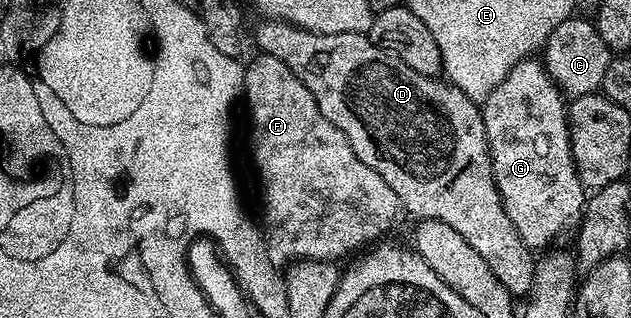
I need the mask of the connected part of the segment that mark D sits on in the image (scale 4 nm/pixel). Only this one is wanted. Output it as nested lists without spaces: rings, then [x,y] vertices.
[[[261,18],[261,21],[257,24],[257,29],[254,32],[252,29],[251,36],[252,39],[253,36],[257,39],[257,44],[261,47],[258,49],[264,55],[271,58],[279,58],[279,62],[283,62],[283,66],[287,66],[287,70],[291,70],[291,74],[295,74],[295,78],[299,78],[299,82],[303,82],[303,86],[307,86],[307,90],[311,90],[311,94],[315,98],[323,118],[327,118],[327,122],[331,122],[331,126],[339,126],[339,130],[343,130],[347,142],[351,142],[351,150],[355,150],[355,154],[359,159],[367,162],[367,166],[371,166],[371,170],[375,170],[379,174],[379,178],[383,178],[383,182],[387,182],[387,186],[391,186],[391,190],[395,190],[397,203],[404,211],[406,208],[418,221],[438,220],[446,223],[447,226],[451,226],[455,233],[461,234],[467,240],[468,245],[483,258],[492,274],[510,292],[513,298],[519,298],[519,296],[521,296],[520,298],[528,297],[529,291],[533,289],[533,279],[535,278],[535,256],[523,242],[519,230],[515,230],[511,218],[507,218],[505,213],[505,207],[493,177],[493,163],[489,157],[487,130],[483,126],[483,118],[481,117],[481,108],[478,101],[467,98],[467,94],[463,94],[458,88],[453,87],[452,84],[444,79],[424,76],[419,74],[419,70],[411,70],[411,66],[407,66],[397,56],[389,55],[380,44],[373,43],[368,35],[359,32],[319,34],[311,30],[303,30],[299,26],[288,24],[282,20]]]

